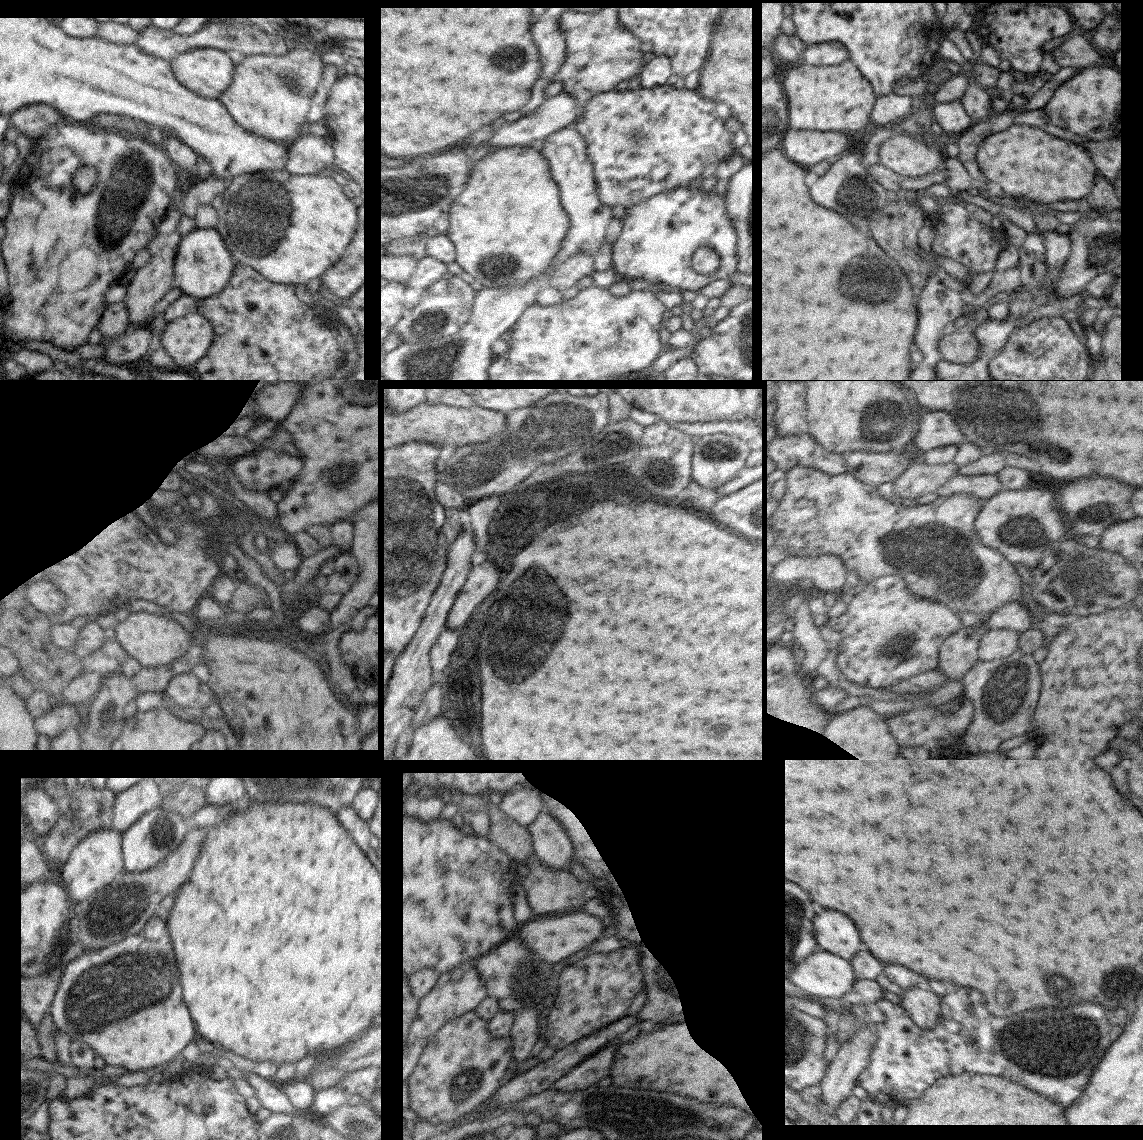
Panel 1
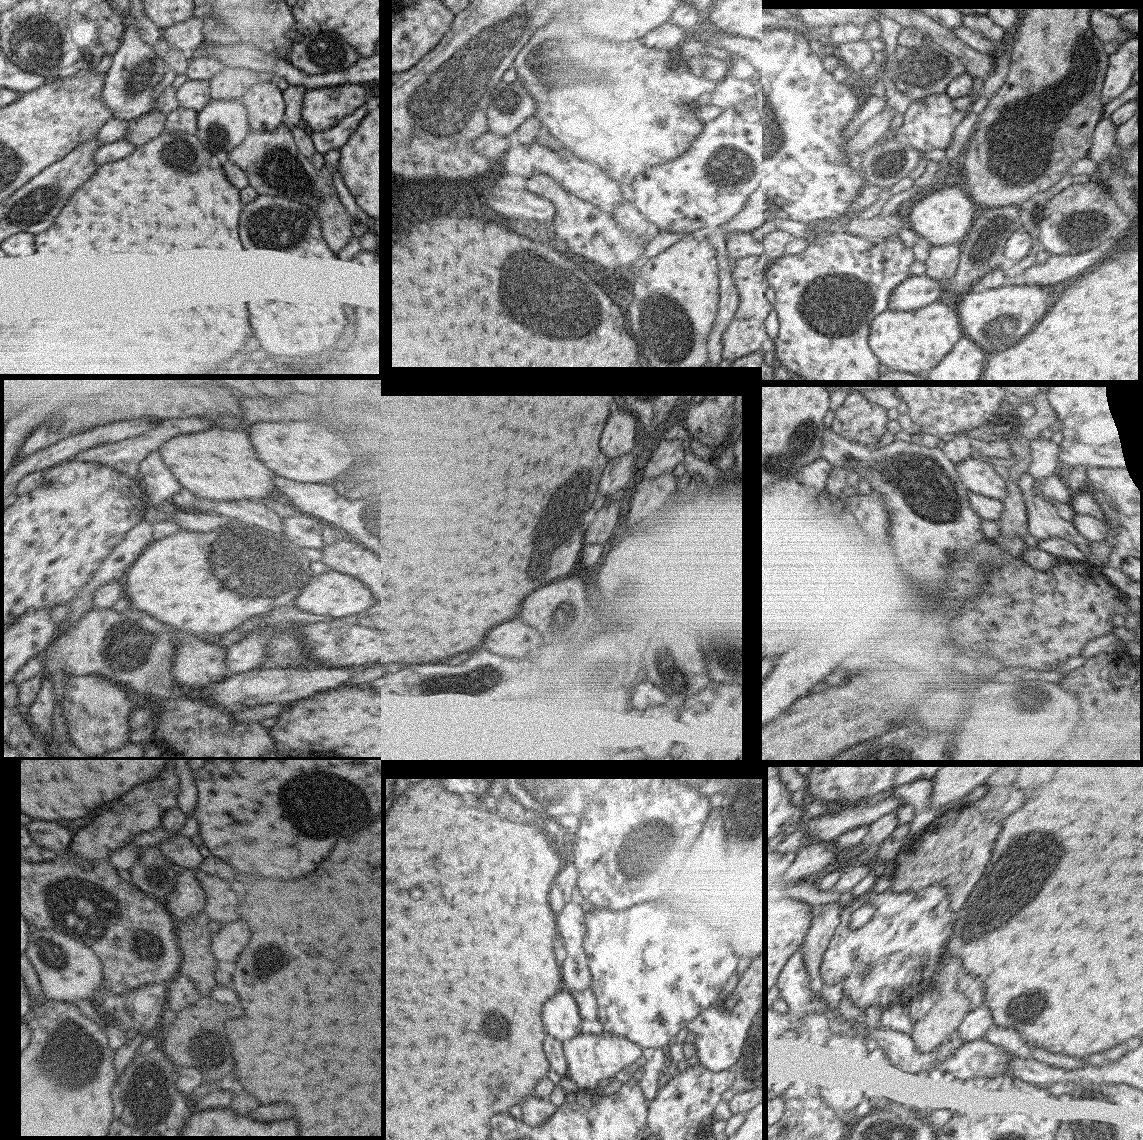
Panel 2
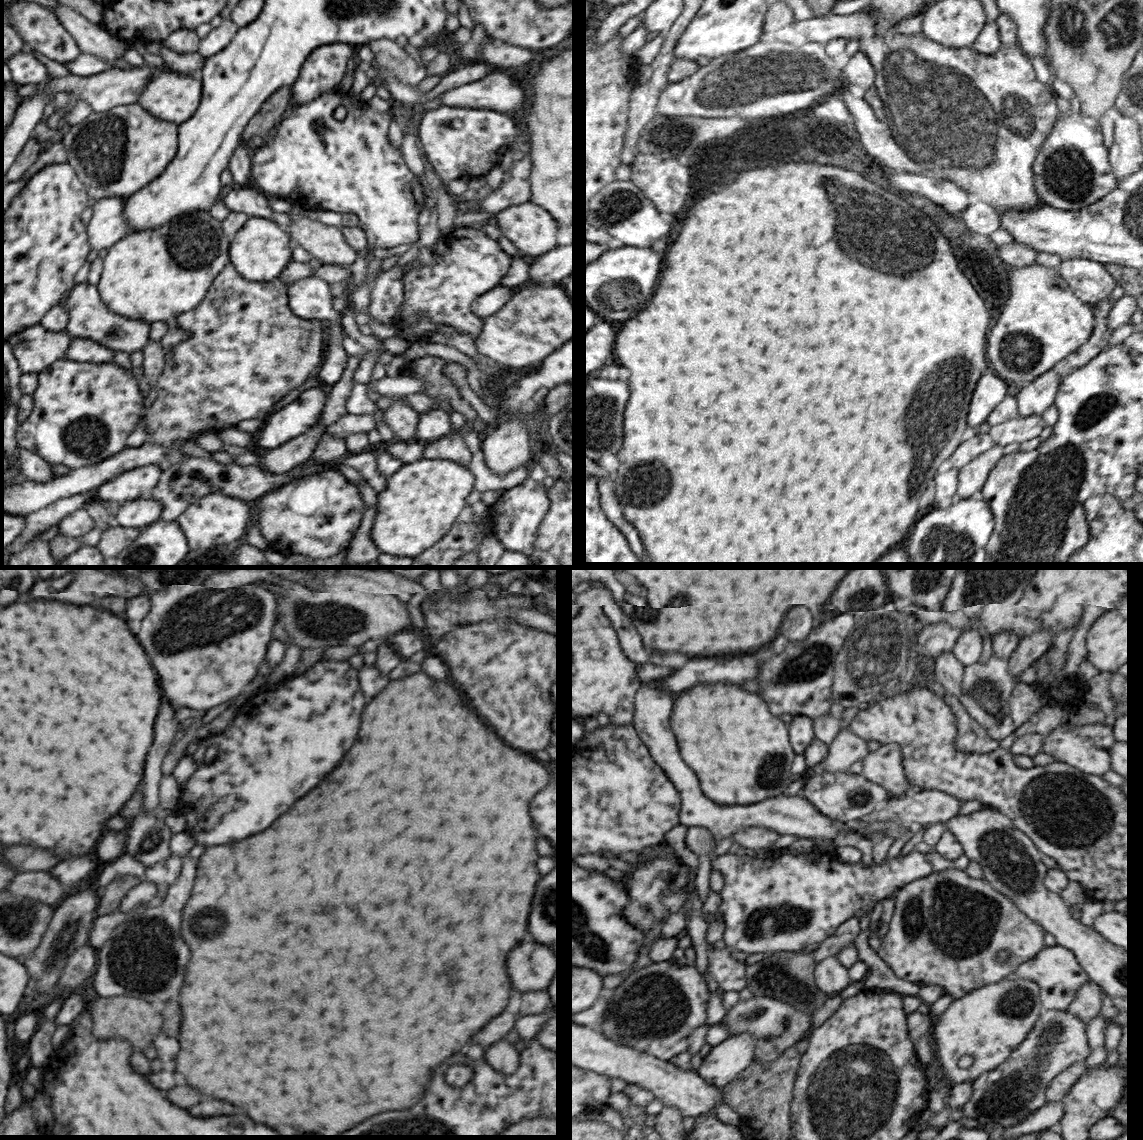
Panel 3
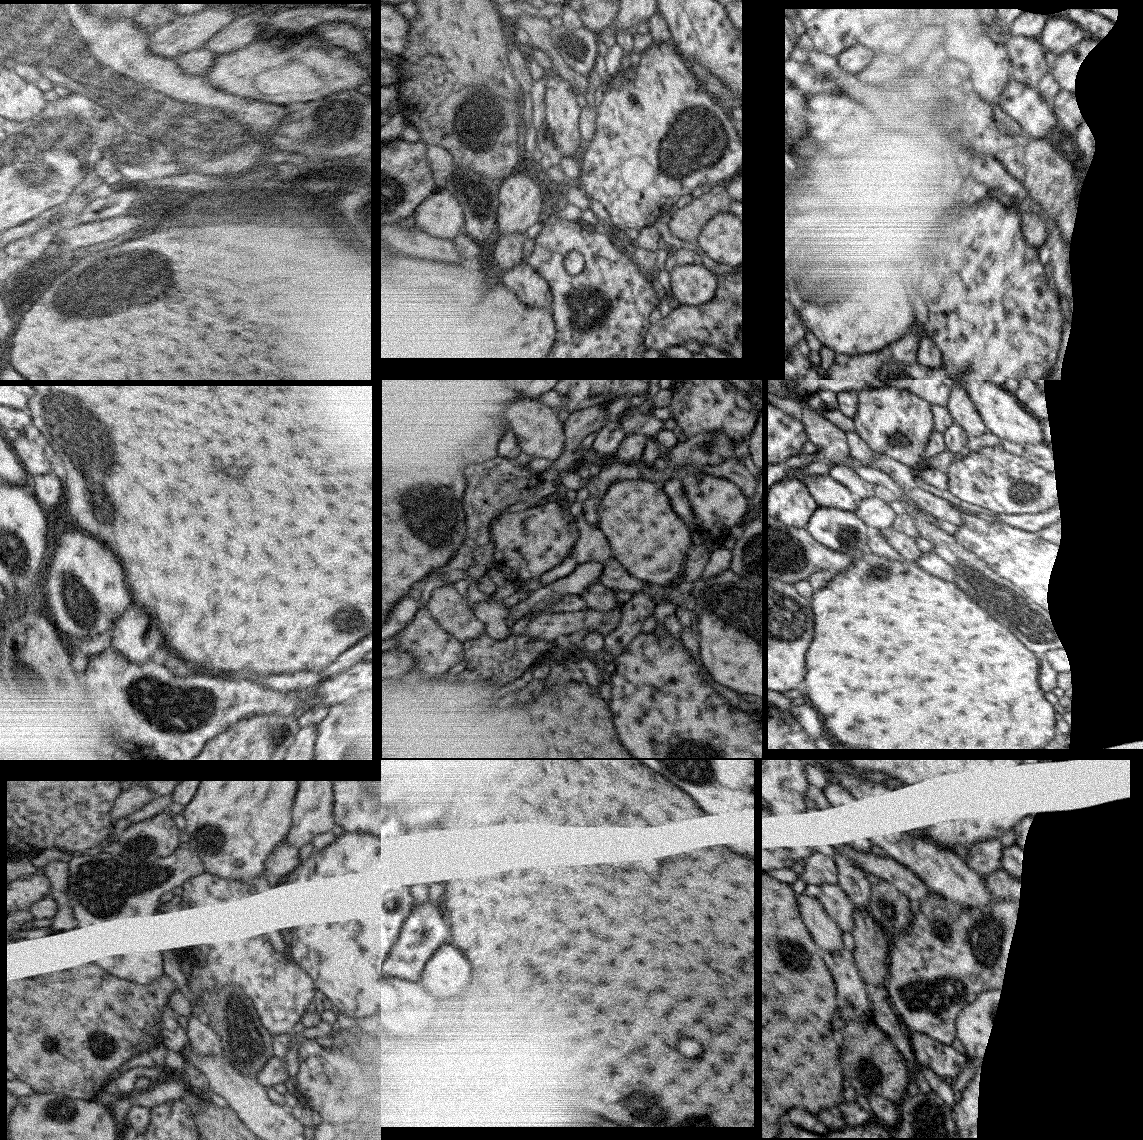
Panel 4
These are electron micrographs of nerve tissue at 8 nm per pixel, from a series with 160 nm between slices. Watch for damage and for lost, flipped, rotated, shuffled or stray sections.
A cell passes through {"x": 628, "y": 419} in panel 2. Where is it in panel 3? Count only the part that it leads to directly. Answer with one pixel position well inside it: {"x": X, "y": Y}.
{"x": 988, "y": 392}

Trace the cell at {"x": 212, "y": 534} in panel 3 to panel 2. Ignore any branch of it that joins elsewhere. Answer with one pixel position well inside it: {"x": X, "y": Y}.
{"x": 265, "y": 105}

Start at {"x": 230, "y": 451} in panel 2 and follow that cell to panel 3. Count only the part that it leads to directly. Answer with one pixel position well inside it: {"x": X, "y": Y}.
{"x": 124, "y": 148}

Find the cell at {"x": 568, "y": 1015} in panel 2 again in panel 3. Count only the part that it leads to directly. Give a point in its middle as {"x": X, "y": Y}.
{"x": 530, "y": 968}

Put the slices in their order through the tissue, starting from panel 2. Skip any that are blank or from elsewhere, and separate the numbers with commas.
2, 4, 1, 3

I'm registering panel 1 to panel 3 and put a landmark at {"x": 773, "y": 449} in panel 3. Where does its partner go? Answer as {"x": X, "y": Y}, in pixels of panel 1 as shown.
{"x": 734, "y": 712}

